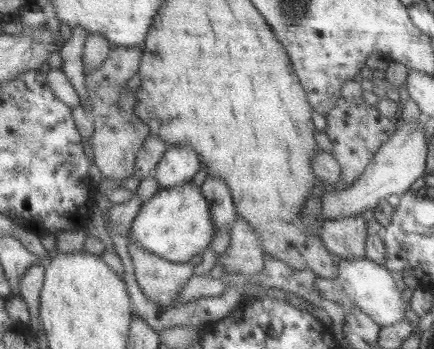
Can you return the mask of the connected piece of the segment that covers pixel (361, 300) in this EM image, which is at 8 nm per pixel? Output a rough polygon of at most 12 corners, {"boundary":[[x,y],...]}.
{"boundary":[[364,257],[319,279],[328,299],[358,305],[381,327],[406,319],[391,272]]}

